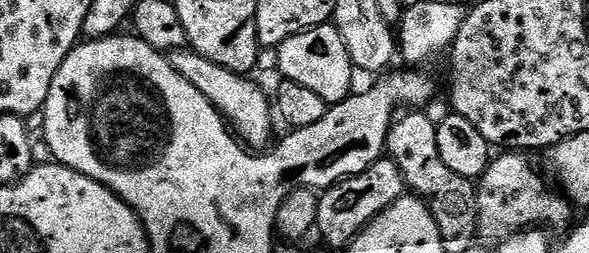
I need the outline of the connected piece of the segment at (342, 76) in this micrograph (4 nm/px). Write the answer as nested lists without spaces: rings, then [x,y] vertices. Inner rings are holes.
[[[333,23],[321,24],[318,28],[309,28],[306,32],[288,38],[278,47],[279,64],[277,71],[292,82],[300,82],[300,86],[308,86],[315,94],[324,98],[326,105],[338,104],[347,100],[352,94],[350,88],[354,84],[356,69],[348,54],[348,46],[344,46],[344,38],[340,38]]]

